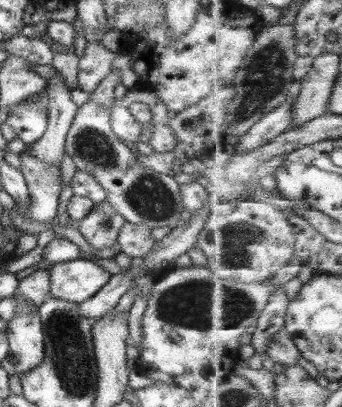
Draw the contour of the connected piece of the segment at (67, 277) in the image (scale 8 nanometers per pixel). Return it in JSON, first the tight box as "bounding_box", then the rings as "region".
{"bounding_box":[46,258,111,304],"region":[[[84,258],[53,263],[46,270],[51,297],[76,304],[92,297],[111,276],[103,268]]]}

